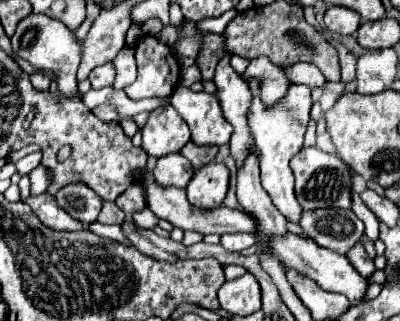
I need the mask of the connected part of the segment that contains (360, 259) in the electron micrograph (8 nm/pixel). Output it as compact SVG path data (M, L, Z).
M362 236L362 240L346 254L346 258L348 258L350 264L356 268L356 272L362 274L364 278L368 278L368 276L374 272L374 262L372 262L372 258L366 254L366 250L364 250L364 236Z

